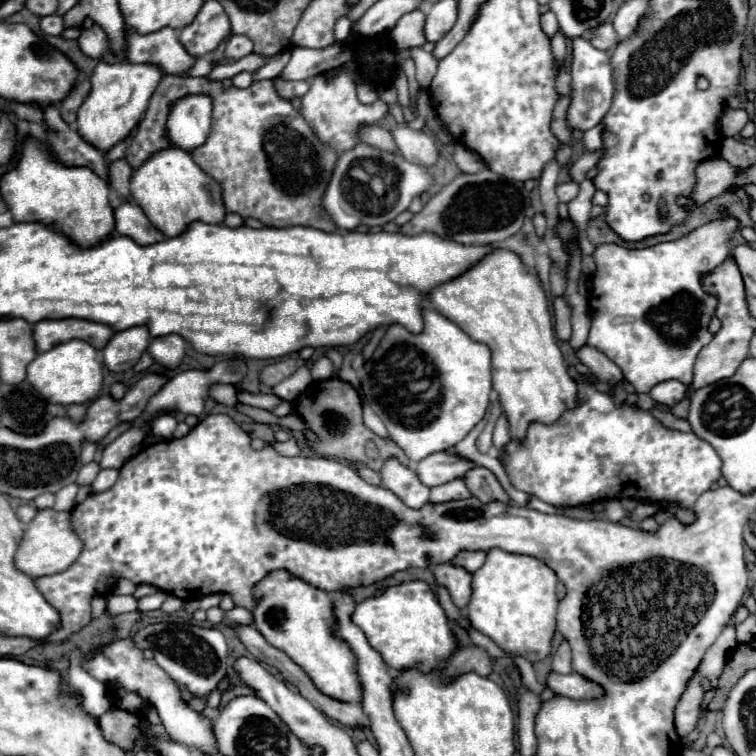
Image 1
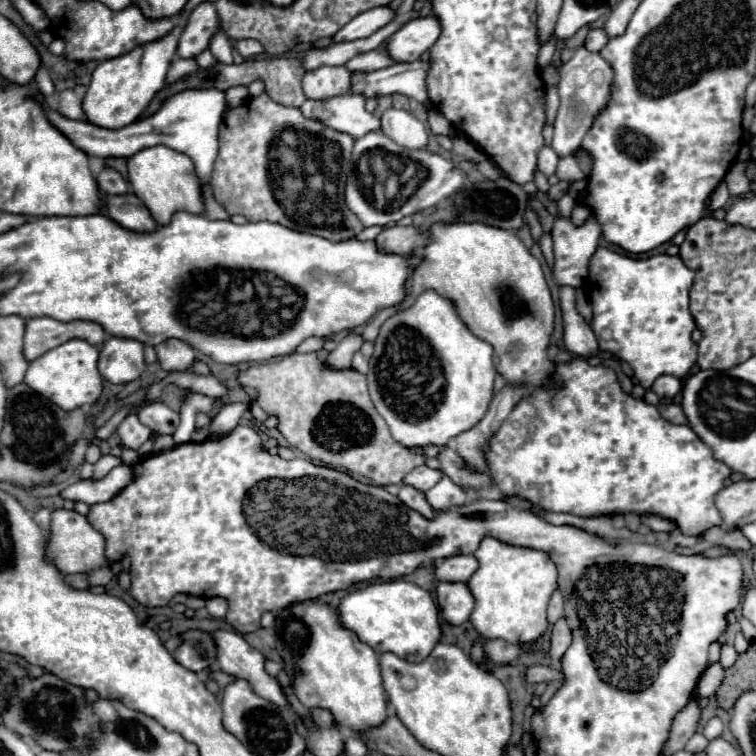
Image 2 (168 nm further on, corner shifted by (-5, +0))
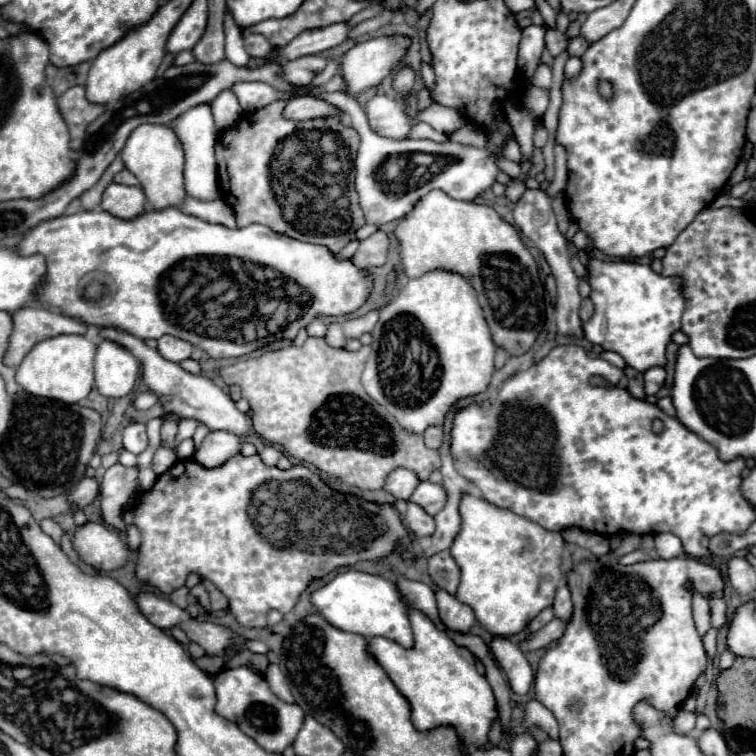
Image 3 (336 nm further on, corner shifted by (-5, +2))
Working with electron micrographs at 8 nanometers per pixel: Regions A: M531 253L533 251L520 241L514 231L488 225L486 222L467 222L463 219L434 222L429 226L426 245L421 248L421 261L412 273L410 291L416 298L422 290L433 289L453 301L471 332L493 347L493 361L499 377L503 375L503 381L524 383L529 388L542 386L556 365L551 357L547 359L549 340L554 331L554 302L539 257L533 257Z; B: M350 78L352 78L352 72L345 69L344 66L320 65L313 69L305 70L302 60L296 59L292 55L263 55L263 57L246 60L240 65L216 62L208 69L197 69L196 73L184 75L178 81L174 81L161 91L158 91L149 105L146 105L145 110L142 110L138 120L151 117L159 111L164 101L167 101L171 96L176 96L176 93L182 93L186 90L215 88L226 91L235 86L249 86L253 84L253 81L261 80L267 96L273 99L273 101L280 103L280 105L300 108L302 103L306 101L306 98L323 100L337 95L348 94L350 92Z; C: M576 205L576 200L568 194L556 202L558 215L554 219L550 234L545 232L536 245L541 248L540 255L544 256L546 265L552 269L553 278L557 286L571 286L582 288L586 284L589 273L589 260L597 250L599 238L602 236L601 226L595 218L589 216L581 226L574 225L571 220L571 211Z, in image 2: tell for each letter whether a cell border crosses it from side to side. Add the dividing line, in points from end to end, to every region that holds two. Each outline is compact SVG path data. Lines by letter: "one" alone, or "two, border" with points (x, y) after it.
A: one
B: two, border (305, 70), (301, 75), (300, 83), (306, 97)
C: two, border (550, 234), (553, 252), (552, 270)

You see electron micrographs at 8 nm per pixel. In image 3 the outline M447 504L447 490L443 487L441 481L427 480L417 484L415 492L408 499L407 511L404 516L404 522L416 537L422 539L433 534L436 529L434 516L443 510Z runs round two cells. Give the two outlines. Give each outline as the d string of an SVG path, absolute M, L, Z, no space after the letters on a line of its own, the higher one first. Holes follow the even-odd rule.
M427 480L417 484L408 502L417 503L431 516L437 515L447 504L447 490L441 481Z
M407 502L407 511L404 522L416 537L422 539L433 534L436 529L434 516L429 515L423 507L417 503Z

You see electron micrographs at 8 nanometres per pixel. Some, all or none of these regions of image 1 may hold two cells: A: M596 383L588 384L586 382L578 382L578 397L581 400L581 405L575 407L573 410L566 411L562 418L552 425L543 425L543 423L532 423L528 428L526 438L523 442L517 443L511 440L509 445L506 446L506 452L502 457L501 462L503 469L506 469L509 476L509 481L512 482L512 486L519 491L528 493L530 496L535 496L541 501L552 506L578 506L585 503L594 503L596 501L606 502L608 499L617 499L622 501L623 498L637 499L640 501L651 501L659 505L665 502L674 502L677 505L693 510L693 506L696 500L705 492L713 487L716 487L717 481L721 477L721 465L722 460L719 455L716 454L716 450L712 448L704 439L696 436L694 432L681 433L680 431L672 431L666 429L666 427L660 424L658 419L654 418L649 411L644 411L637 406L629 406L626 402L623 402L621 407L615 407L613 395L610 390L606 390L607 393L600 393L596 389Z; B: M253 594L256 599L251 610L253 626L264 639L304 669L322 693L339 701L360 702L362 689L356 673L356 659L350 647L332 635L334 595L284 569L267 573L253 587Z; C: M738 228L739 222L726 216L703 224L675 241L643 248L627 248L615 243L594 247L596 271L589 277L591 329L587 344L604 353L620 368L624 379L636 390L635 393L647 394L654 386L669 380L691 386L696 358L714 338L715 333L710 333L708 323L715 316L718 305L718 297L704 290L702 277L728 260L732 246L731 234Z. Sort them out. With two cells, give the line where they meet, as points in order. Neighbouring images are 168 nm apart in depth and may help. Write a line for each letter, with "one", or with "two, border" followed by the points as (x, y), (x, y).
A: one
B: one
C: one

